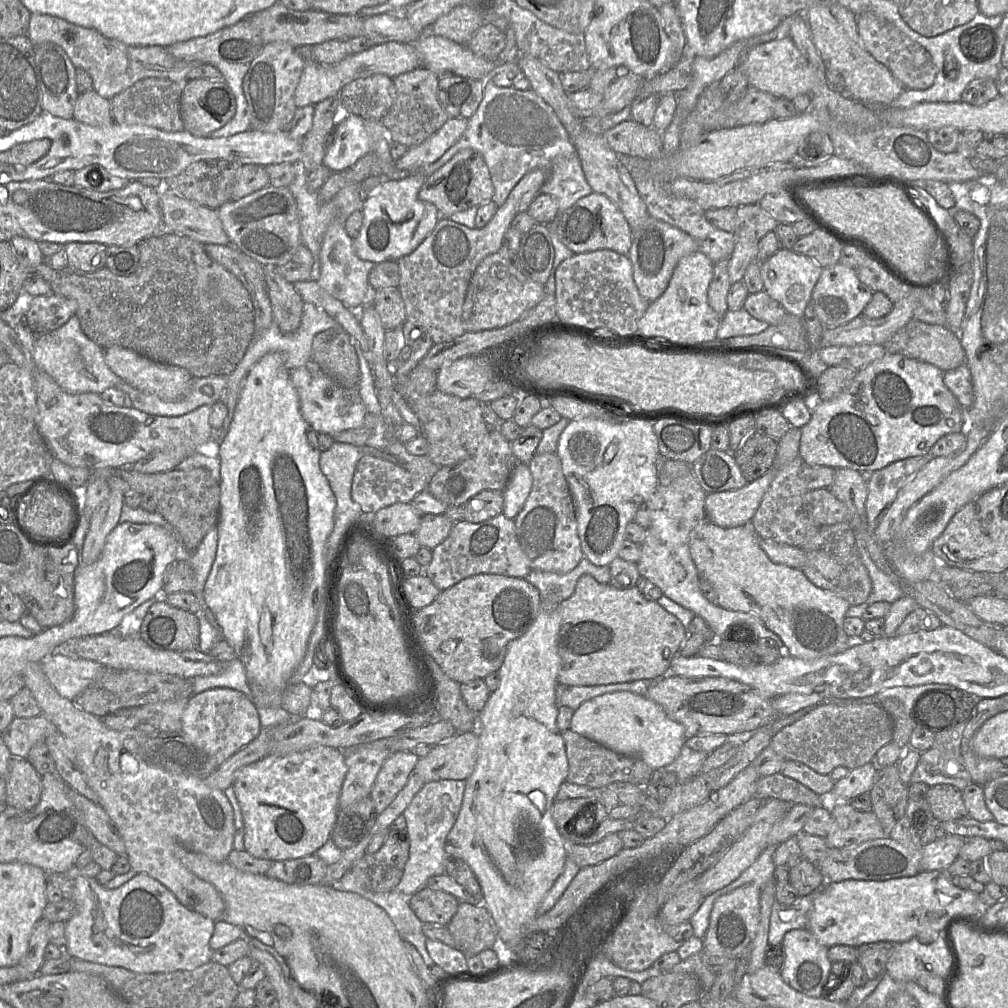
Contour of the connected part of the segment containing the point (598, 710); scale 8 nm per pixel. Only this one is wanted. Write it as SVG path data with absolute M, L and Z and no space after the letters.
M628 691L606 693L583 702L574 711L570 729L616 753L640 758L653 770L674 762L686 740L682 724L670 719L645 695Z

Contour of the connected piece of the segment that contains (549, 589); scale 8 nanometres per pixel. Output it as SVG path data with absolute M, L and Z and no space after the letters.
M585 557L566 574L532 570L526 579L539 590L546 604L560 604L572 596L577 581L585 574L601 584L609 584L611 579L609 566L594 565Z

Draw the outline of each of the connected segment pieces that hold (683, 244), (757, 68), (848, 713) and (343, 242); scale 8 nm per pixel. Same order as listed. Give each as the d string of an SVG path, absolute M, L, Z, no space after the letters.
M649 216L644 226L633 232L632 246L627 254L640 295L649 303L658 299L666 290L680 259L696 251L697 243L689 234Z
M790 36L770 40L752 47L738 66L746 75L750 87L790 100L801 94L810 94L811 96L814 70Z
M824 704L782 728L769 747L785 761L801 762L822 775L830 775L836 767L853 770L870 763L892 736L893 721L879 704Z
M337 217L328 226L321 246L319 285L350 310L360 309L369 303L369 274L375 263L361 259L354 249L354 239L345 230L344 221Z

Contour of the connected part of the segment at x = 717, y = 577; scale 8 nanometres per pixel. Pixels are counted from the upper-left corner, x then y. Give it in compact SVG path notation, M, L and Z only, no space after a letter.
M709 520L697 525L690 534L690 553L700 578L709 581L714 587L717 605L733 611L743 611L758 616L765 626L777 634L787 648L785 654L800 659L816 659L838 654L852 645L843 630L843 621L850 604L835 593L813 584L797 568L776 563L761 548L760 537L751 525L731 528L717 526Z

